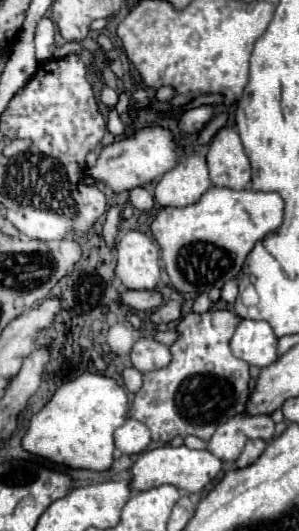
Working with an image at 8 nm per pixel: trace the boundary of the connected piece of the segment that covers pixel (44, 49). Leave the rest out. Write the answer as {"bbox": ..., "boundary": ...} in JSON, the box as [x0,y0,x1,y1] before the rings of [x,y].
{"bbox":[34,18,56,62],"boundary":[[[42,18],[38,22],[36,40],[34,40],[36,42],[36,58],[38,58],[38,62],[54,58],[54,34],[56,34],[54,22],[50,18]]]}

